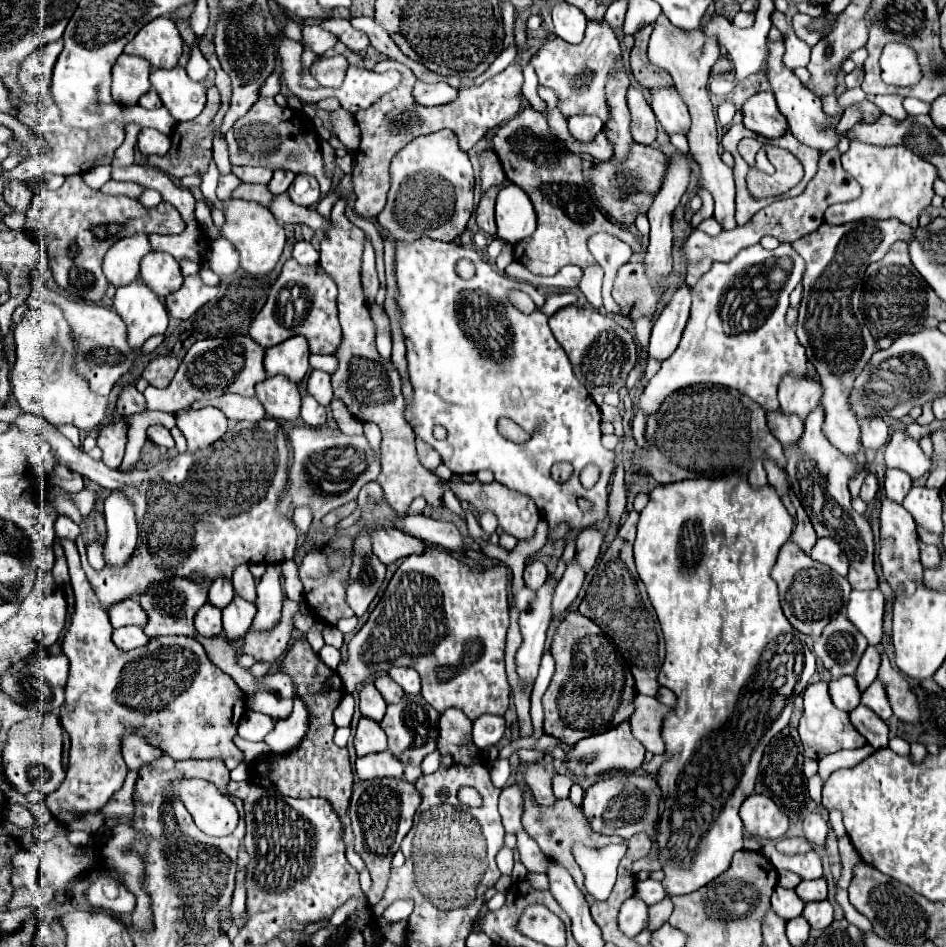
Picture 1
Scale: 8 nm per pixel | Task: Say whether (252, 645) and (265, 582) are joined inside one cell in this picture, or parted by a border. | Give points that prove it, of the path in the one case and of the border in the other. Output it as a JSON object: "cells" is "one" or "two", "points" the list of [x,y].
{"cells":"two","points":[[251,629],[266,631],[270,628],[276,627],[279,624],[279,621],[282,617],[282,606],[285,598]]}

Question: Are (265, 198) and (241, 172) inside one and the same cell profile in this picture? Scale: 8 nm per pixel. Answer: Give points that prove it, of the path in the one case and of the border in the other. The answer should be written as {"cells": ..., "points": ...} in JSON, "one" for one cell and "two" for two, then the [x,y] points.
{"cells":"two","points":[[242,183],[268,184]]}

